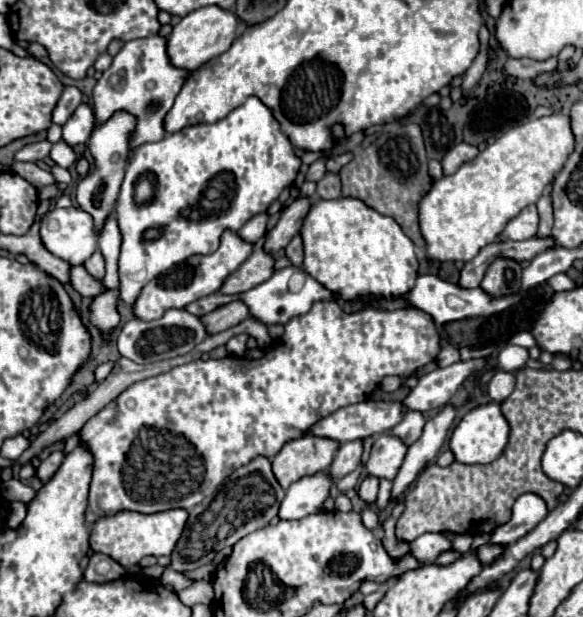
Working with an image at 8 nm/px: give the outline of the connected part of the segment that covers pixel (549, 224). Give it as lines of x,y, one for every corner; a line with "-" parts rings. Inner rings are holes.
553,183
545,189
545,193
541,195
541,199
537,201
537,209
539,209
539,217
541,217
541,223
539,223
539,233
541,237
545,235
551,235
551,229
553,229
553,203
551,203
551,187

